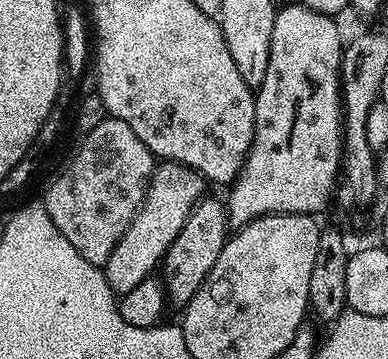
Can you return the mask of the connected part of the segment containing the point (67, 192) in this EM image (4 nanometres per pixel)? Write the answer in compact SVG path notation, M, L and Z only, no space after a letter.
M106 116L95 131L84 134L80 139L77 154L50 183L43 204L63 239L67 239L67 243L87 259L87 263L101 267L111 251L115 251L119 239L123 239L127 227L145 201L155 158L139 135L135 135L135 131L117 117Z

